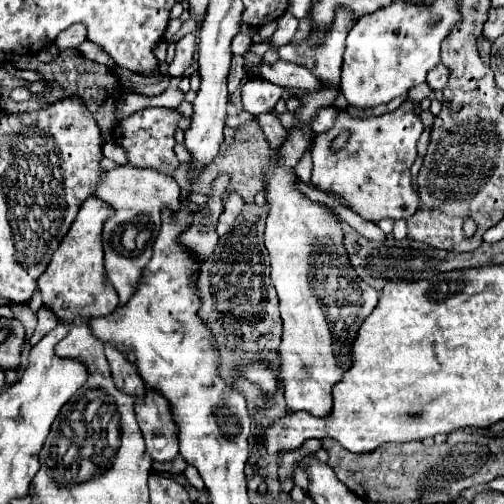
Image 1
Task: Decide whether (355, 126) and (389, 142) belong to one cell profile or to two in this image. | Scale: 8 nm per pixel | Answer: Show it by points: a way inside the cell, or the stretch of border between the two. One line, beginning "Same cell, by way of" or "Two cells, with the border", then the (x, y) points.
Same cell, by way of (383, 139)

